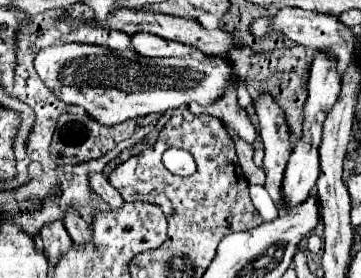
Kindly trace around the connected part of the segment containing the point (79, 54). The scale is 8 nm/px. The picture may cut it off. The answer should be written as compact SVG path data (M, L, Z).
M59 44L43 48L35 56L35 70L53 94L75 106L83 106L97 122L113 126L129 118L163 114L197 102L211 106L223 96L227 84L235 84L233 62L221 56L197 52L187 58L145 58L135 50L111 50L97 44Z

